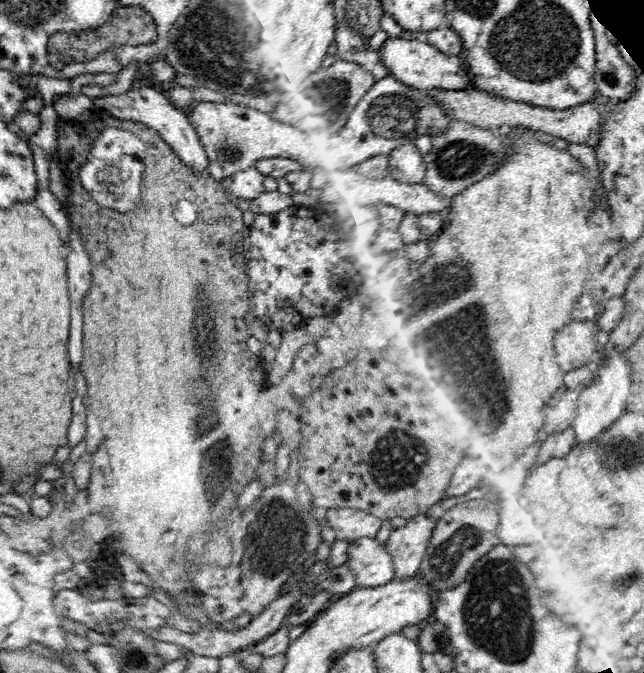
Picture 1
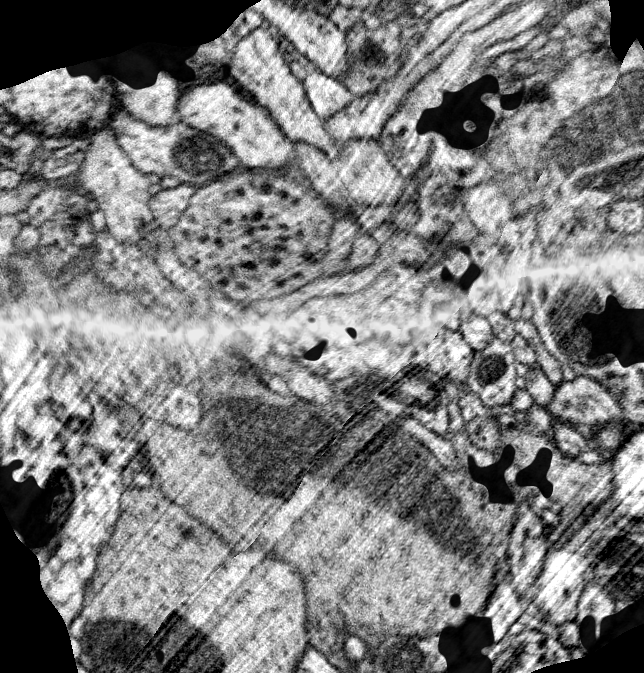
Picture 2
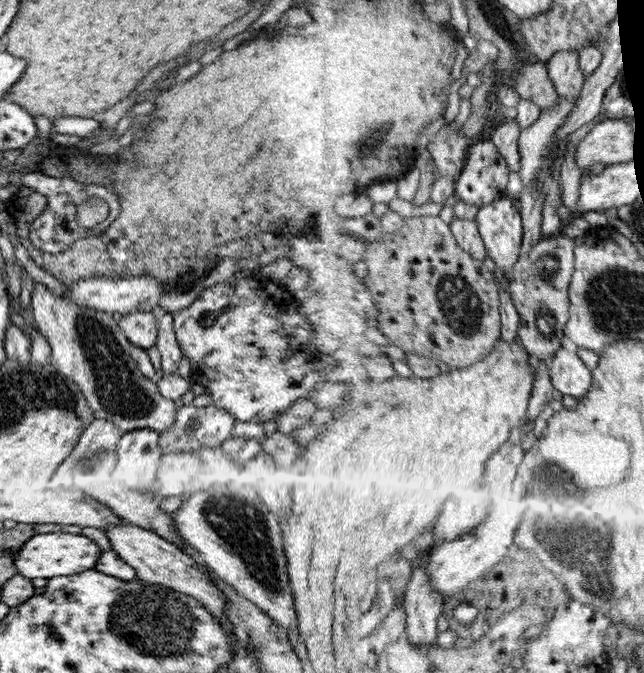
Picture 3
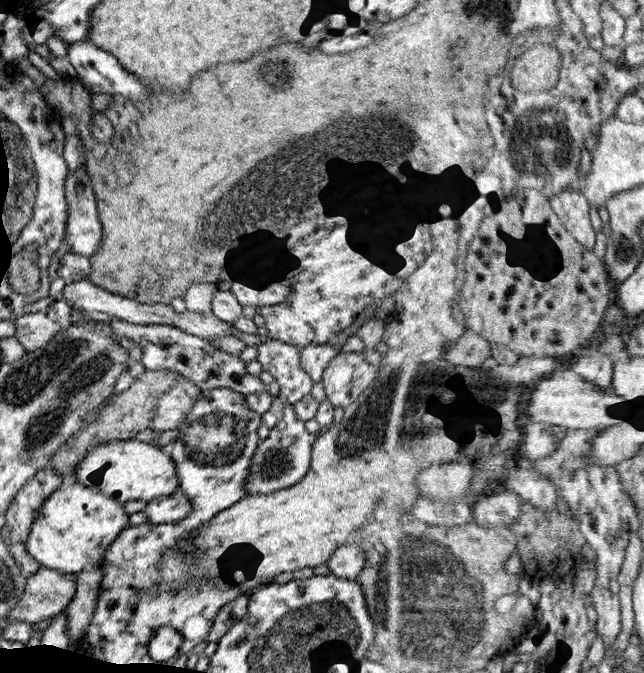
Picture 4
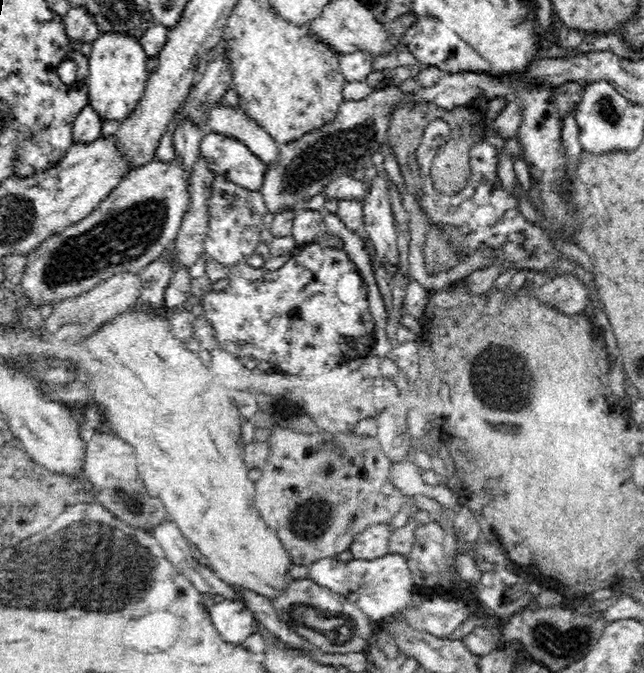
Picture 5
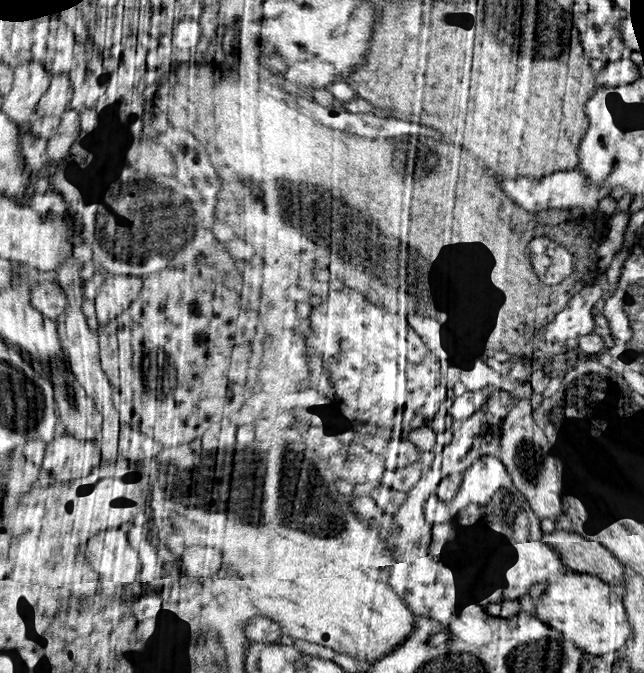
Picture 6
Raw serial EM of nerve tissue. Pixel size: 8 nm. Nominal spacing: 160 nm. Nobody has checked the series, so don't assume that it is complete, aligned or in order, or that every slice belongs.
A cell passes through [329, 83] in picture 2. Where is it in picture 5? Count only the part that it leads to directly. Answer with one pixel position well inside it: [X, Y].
[233, 623]

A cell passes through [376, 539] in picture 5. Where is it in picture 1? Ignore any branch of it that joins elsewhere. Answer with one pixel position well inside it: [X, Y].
[351, 526]

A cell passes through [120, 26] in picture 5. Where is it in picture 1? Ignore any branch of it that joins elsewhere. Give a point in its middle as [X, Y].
[363, 11]

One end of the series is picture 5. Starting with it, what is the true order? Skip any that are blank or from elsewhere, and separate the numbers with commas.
5, 3, 1, 6, 4, 2

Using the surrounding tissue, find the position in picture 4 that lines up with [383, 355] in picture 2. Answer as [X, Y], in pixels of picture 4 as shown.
[360, 277]

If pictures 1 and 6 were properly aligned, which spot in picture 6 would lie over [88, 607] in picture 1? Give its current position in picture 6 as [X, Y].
[150, 11]

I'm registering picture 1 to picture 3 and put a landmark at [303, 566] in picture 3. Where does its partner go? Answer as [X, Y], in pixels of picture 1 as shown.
[545, 194]

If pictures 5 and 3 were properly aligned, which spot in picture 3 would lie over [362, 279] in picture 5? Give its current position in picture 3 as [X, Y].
[208, 300]

